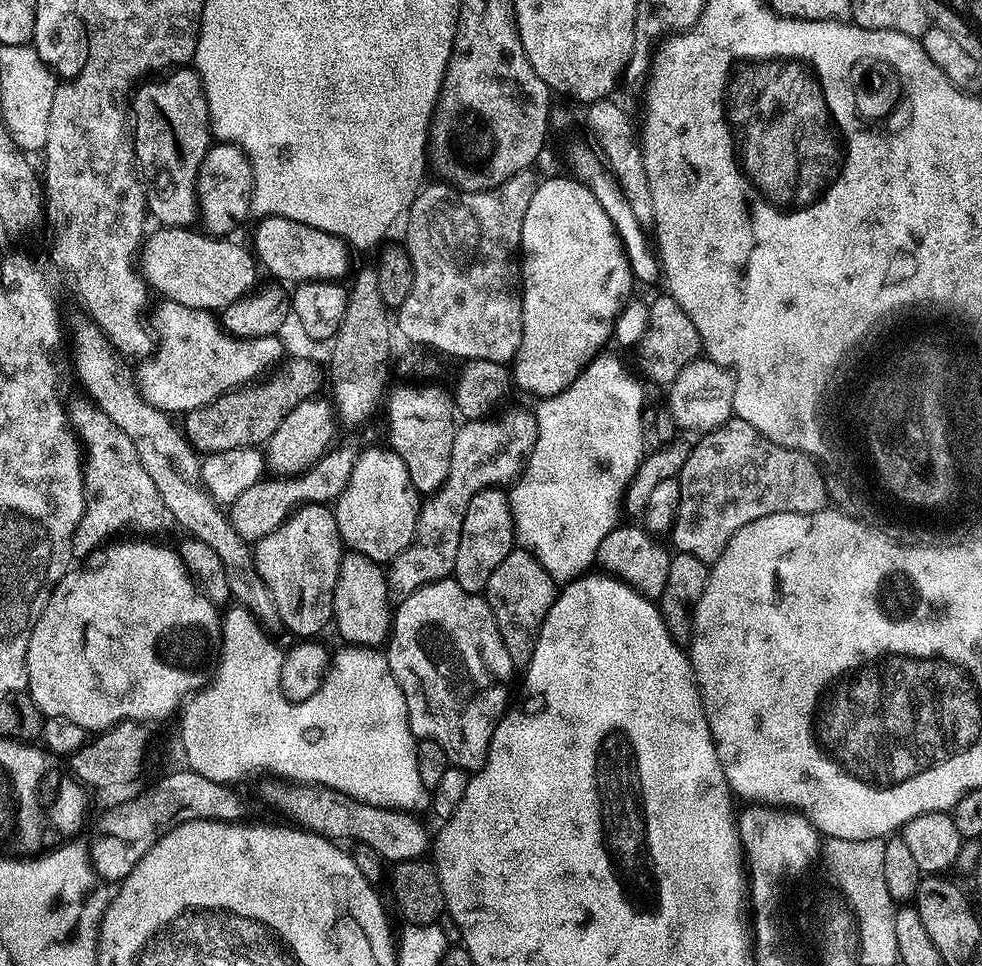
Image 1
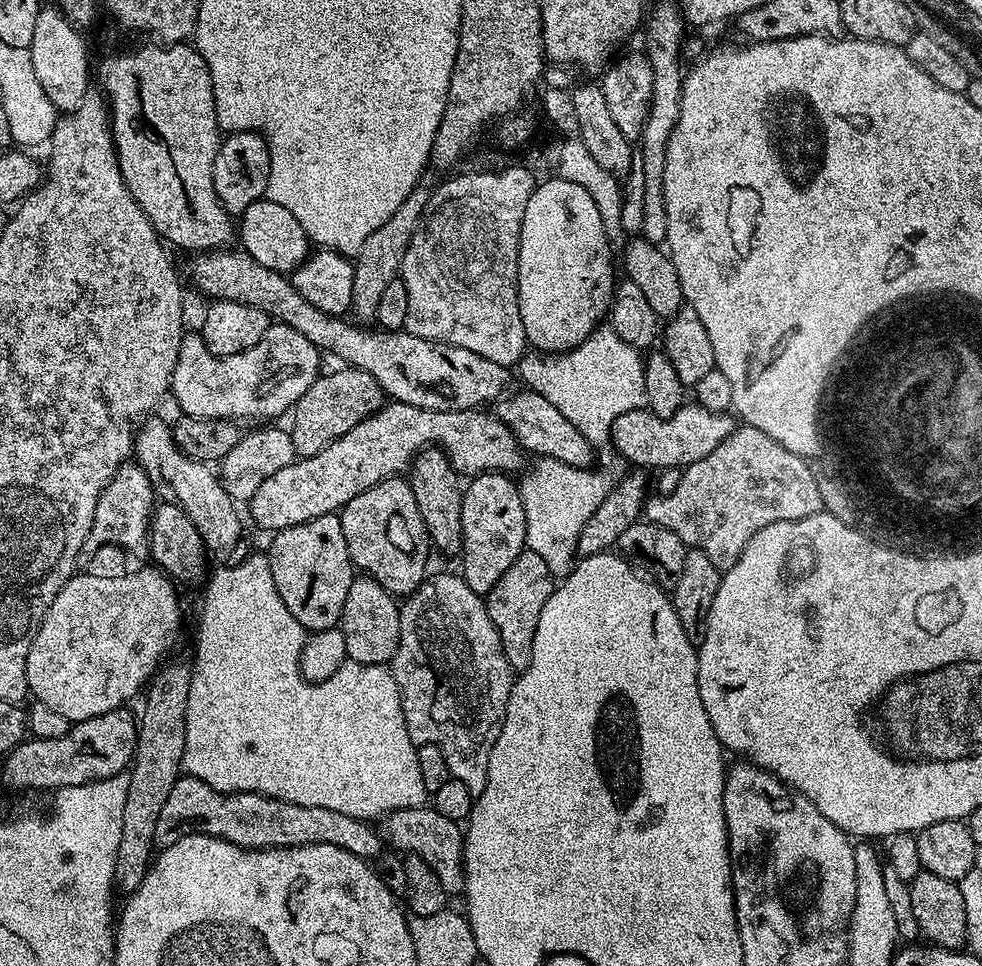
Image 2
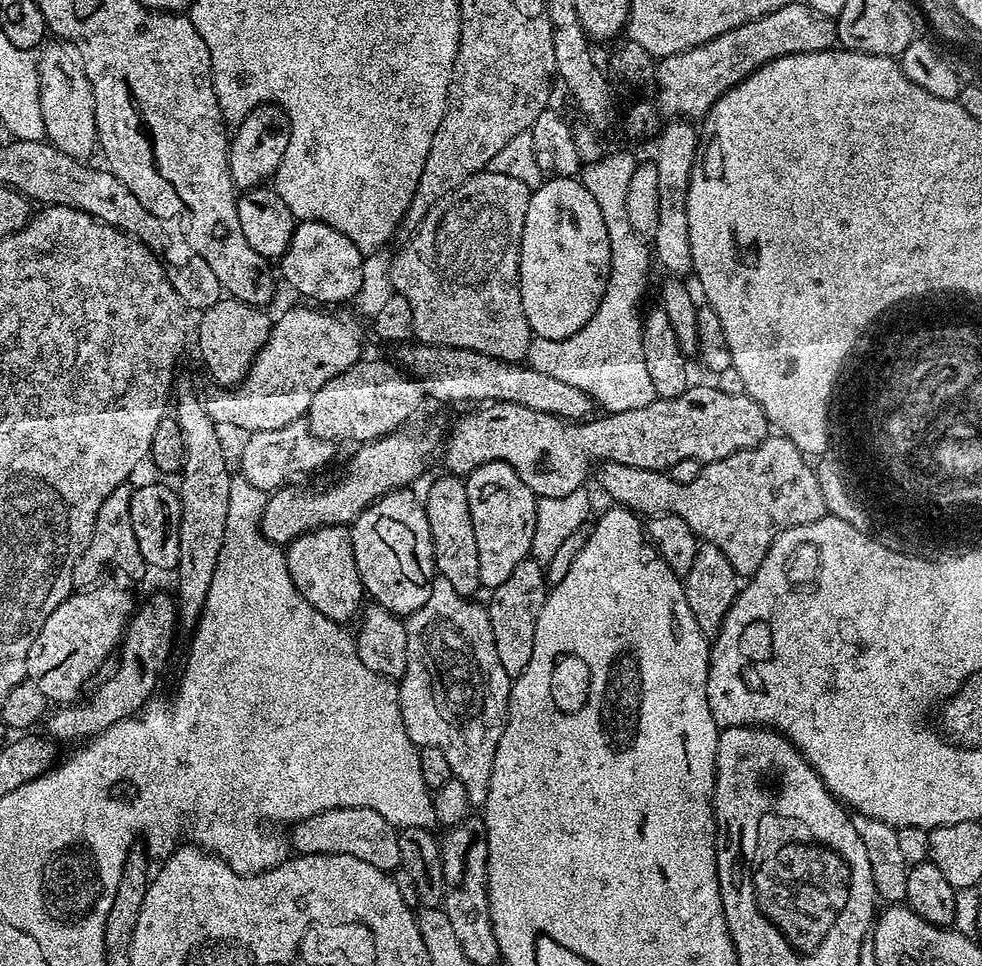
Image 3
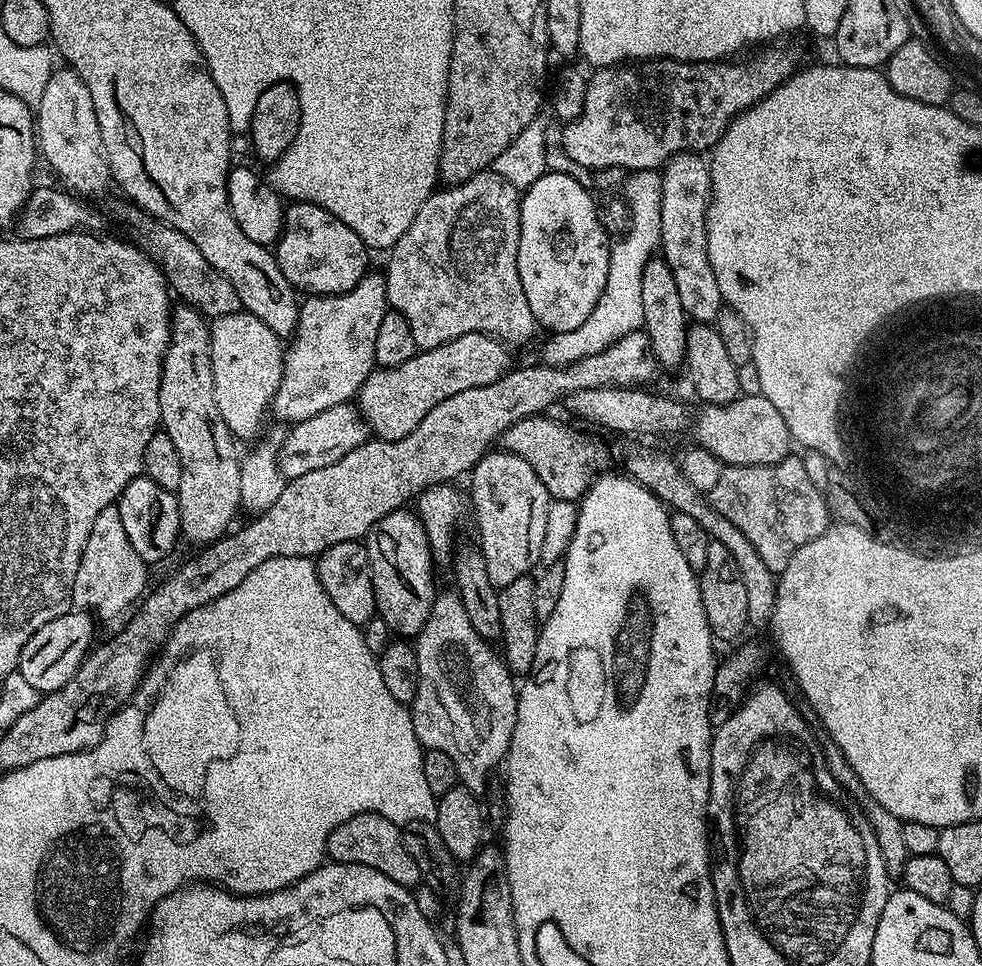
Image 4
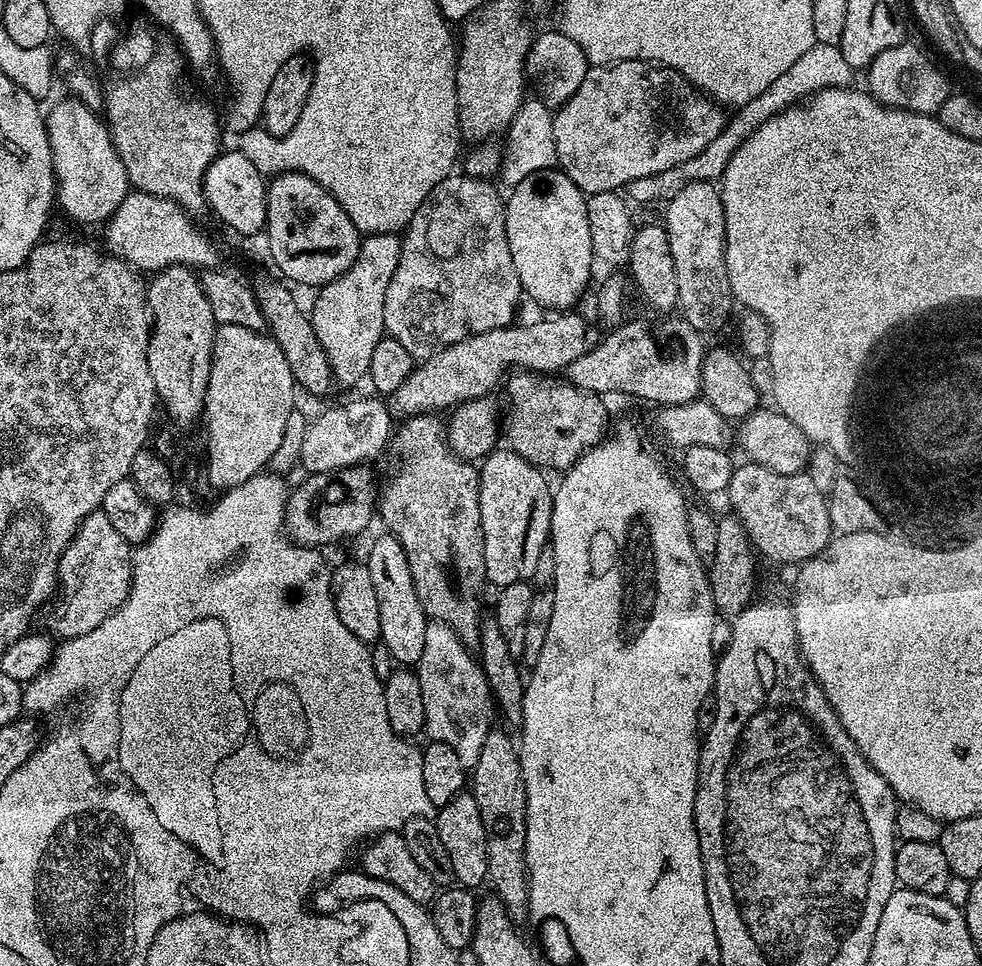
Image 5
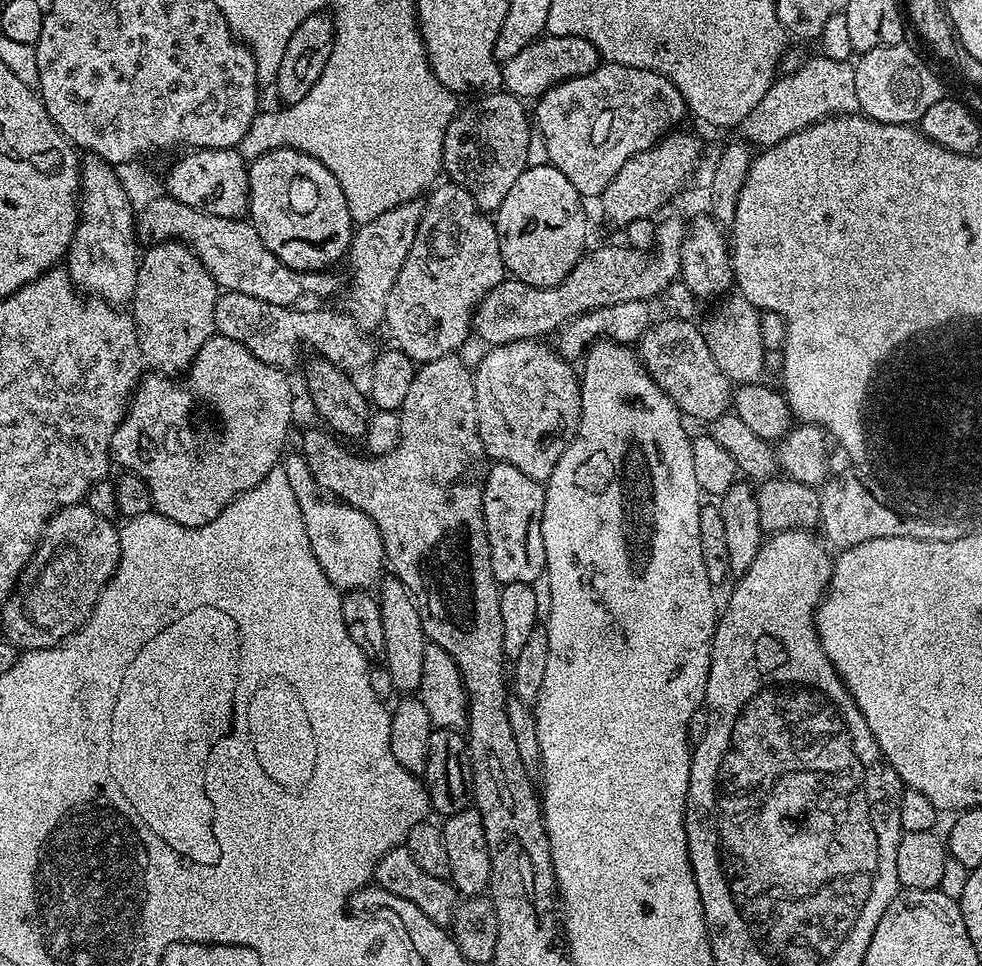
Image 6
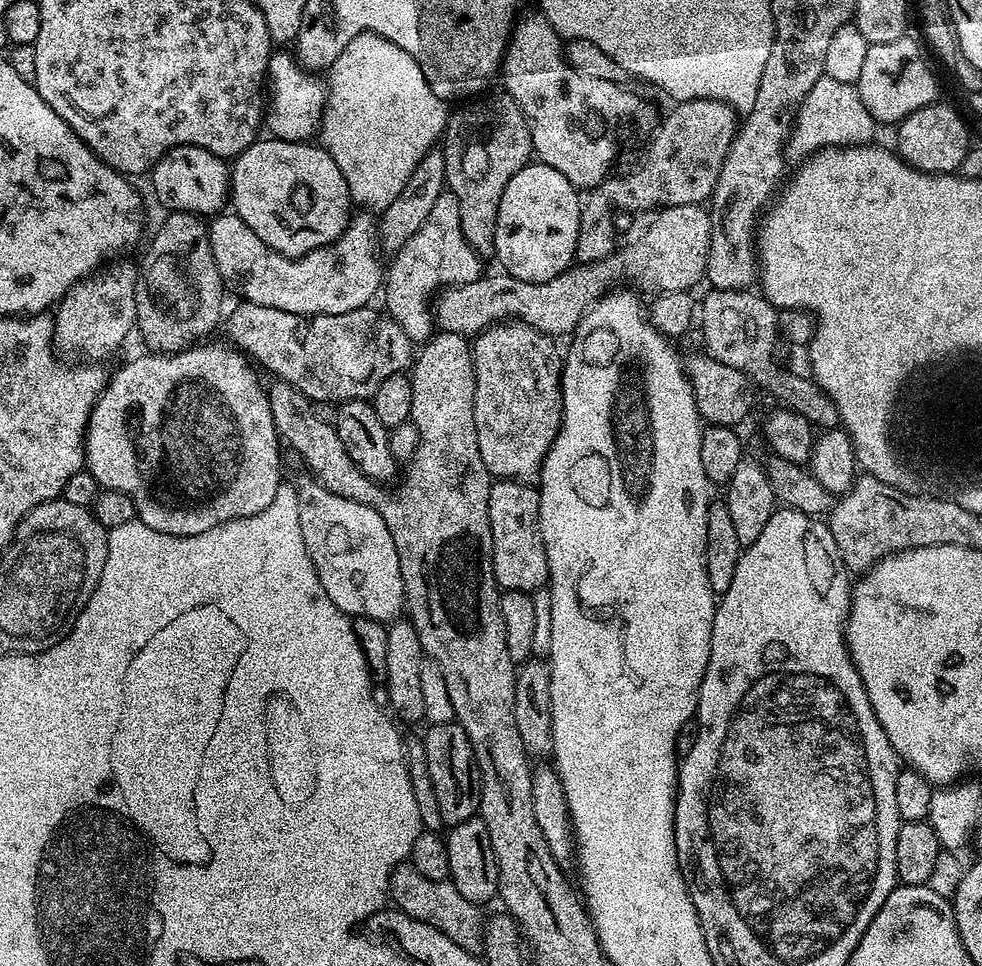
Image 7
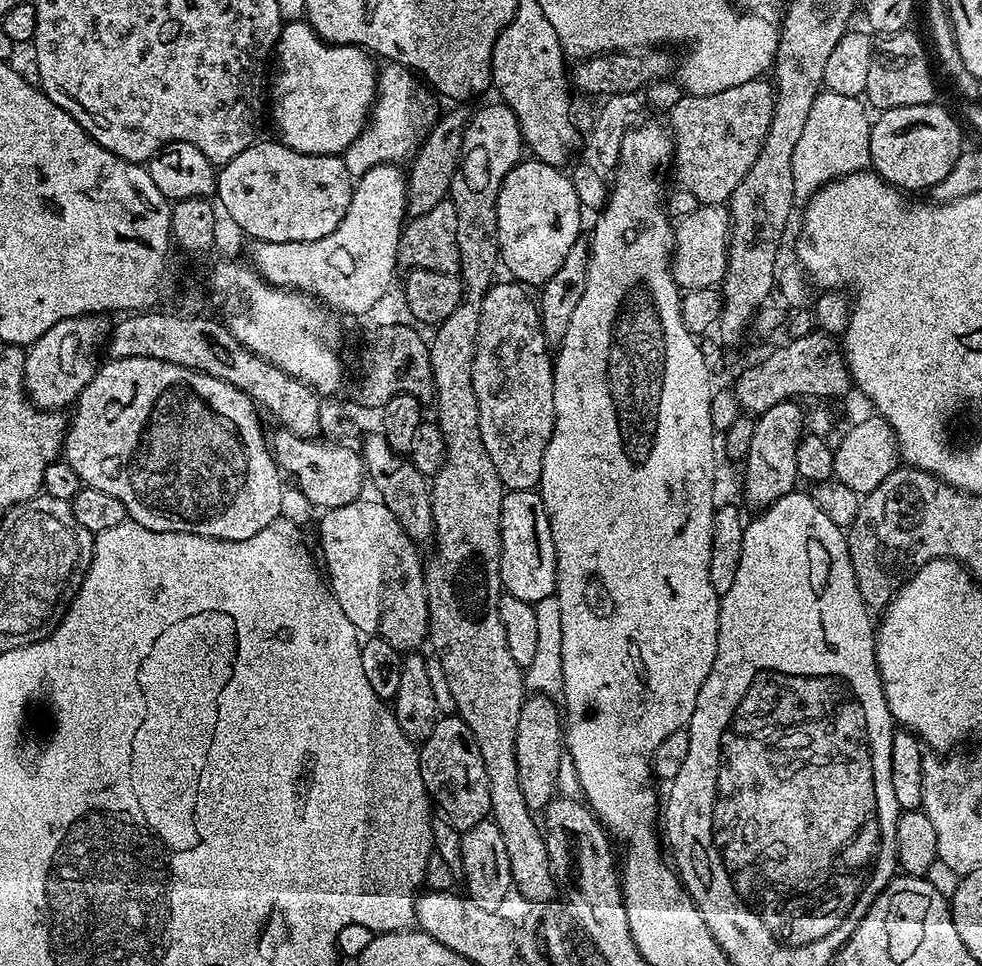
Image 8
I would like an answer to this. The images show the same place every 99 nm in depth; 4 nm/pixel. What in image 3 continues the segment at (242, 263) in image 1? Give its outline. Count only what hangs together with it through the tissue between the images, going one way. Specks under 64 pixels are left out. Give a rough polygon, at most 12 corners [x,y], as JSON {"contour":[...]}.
{"contour":[[419,342],[399,367],[440,404],[510,402],[584,422],[585,392],[474,350]]}

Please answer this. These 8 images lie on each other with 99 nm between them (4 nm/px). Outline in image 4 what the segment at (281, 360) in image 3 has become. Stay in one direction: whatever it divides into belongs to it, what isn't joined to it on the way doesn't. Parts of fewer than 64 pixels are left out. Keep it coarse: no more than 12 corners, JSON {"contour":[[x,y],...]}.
{"contour":[[372,270],[301,303],[270,412],[300,424],[377,367],[387,298]]}

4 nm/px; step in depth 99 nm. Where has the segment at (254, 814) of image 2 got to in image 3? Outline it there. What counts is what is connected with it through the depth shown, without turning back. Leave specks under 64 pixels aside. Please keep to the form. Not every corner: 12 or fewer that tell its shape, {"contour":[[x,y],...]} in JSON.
{"contour":[[335,808],[291,825],[293,853],[350,854],[392,874],[398,830],[378,810]]}

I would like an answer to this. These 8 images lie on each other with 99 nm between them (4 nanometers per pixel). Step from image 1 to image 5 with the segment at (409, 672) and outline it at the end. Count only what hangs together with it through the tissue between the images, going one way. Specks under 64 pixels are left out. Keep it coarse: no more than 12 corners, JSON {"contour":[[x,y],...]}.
{"contour":[[426,626],[424,732],[478,762],[498,709],[450,626]]}

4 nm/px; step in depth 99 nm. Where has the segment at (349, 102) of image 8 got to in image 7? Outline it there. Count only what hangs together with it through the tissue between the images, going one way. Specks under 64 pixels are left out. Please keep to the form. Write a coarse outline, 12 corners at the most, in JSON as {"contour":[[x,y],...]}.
{"contour":[[291,51],[268,58],[262,120],[278,140],[307,141],[326,84]]}

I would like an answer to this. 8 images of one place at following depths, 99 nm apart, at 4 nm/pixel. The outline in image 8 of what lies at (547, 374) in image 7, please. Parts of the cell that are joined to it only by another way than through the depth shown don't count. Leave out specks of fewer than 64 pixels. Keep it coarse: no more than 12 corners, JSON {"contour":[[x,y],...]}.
{"contour":[[519,282],[480,301],[474,394],[508,490],[552,440],[554,356]]}

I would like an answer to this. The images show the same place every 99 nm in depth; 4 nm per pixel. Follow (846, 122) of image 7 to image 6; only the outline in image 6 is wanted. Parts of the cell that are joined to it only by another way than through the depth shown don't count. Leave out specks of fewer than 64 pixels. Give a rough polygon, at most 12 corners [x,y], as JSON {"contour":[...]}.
{"contour":[[816,54],[738,126],[766,149],[859,113],[855,67]]}

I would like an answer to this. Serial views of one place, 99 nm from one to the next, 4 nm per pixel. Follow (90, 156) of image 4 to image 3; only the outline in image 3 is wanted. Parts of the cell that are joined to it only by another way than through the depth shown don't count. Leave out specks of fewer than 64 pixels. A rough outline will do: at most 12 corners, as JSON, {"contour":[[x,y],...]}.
{"contour":[[66,40],[39,53],[44,134],[67,156],[98,148],[94,94]]}

